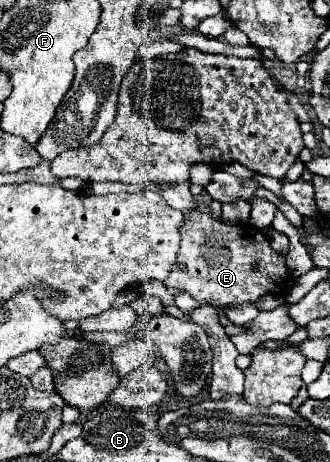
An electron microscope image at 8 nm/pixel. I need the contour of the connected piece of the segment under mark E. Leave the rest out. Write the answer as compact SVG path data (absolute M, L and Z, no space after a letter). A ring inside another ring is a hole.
M186 211L180 237L176 263L164 281L172 295L186 291L198 303L224 309L246 301L258 301L264 295L280 295L281 284L290 282L286 259L270 247L264 231L246 225L228 225L208 213ZM186 263L190 263L190 267L186 267Z

